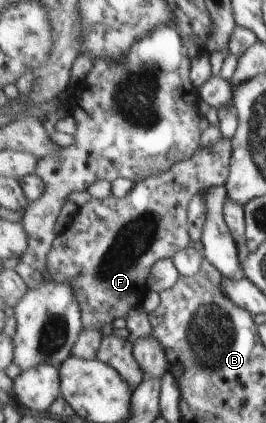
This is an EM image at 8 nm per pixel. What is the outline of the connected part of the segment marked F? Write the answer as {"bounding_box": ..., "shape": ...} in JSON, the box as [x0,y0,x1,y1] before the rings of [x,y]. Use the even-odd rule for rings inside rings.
{"bounding_box":[47,137,235,332],"shape":[[[222,137],[218,143],[211,147],[200,147],[200,151],[190,160],[180,161],[179,163],[176,163],[171,170],[164,171],[163,173],[147,178],[145,181],[138,182],[137,187],[126,198],[118,198],[113,195],[106,199],[93,198],[87,205],[81,207],[79,213],[76,215],[76,221],[73,221],[72,225],[56,239],[52,252],[49,254],[47,265],[55,280],[68,283],[69,286],[76,291],[83,308],[85,328],[95,328],[102,332],[102,327],[104,327],[104,325],[108,325],[108,323],[112,324],[116,319],[127,319],[131,312],[143,304],[144,296],[149,293],[148,286],[150,285],[152,269],[155,264],[165,258],[173,259],[181,250],[187,249],[189,247],[188,245],[190,245],[190,241],[192,241],[188,213],[194,208],[195,197],[206,191],[206,189],[227,186],[228,181],[231,178],[234,151],[235,146],[233,145],[233,139],[225,139]]]}

